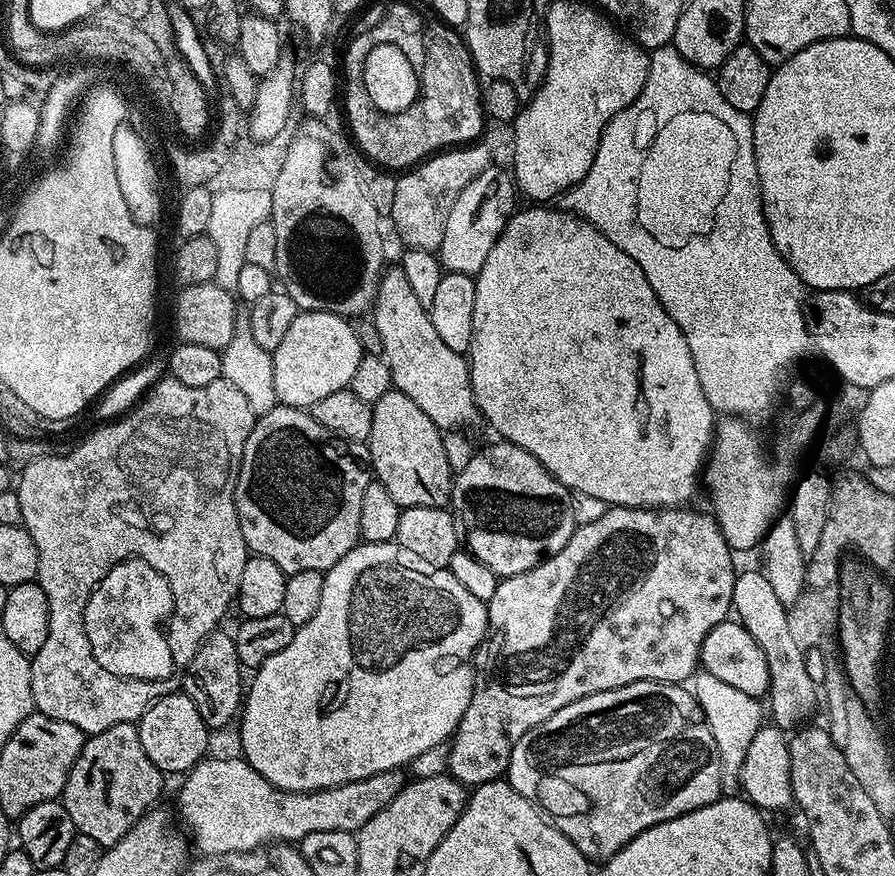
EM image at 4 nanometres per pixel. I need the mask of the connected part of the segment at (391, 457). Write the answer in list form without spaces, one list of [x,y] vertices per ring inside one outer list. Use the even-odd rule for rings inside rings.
[[[395,390],[382,394],[378,402],[372,405],[372,429],[367,438],[370,468],[375,479],[390,490],[390,498],[400,505],[401,509],[413,508],[414,506],[445,507],[452,498],[452,482],[454,473],[450,462],[446,462],[446,450],[442,429],[430,418],[426,418],[423,410],[418,410],[415,402],[410,402],[406,394]]]

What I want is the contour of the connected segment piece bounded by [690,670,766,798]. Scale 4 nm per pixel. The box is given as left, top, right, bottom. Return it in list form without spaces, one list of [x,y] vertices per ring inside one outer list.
[[[703,670],[695,673],[690,688],[700,703],[704,720],[710,734],[714,734],[714,742],[718,746],[720,765],[724,771],[720,779],[720,791],[725,797],[735,797],[741,791],[740,771],[742,762],[746,762],[746,750],[750,750],[750,742],[754,742],[754,734],[758,734],[762,726],[763,720],[760,719],[765,719],[765,709],[757,697],[742,694],[742,690],[734,690],[734,686],[721,682],[719,678],[714,678],[714,674]]]

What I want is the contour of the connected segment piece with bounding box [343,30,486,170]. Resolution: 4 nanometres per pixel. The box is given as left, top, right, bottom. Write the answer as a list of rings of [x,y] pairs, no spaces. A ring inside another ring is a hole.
[[[444,30],[448,32],[424,33],[424,46],[426,58],[423,68],[419,69],[420,95],[416,101],[406,110],[401,112],[379,112],[371,102],[345,99],[344,108],[348,111],[348,125],[350,132],[358,132],[358,138],[366,144],[363,155],[376,166],[383,166],[388,170],[407,170],[423,161],[425,158],[441,151],[451,149],[453,146],[467,146],[477,139],[476,136],[486,125],[484,105],[482,103],[482,84],[478,79],[478,73],[472,63],[472,57],[468,54],[467,43],[462,39],[461,33],[456,30]],[[368,124],[376,126],[376,138],[374,134],[364,140],[364,128],[368,130]]]

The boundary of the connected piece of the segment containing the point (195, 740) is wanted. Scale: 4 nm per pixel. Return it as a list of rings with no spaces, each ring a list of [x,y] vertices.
[[[177,690],[169,696],[155,700],[146,710],[146,714],[142,714],[138,727],[142,750],[146,750],[146,758],[150,758],[150,762],[154,762],[154,766],[158,766],[161,773],[187,774],[195,764],[205,759],[209,751],[207,748],[210,730],[206,722],[202,722],[198,706],[194,706],[194,702],[190,702],[190,698],[185,696],[183,691]]]

